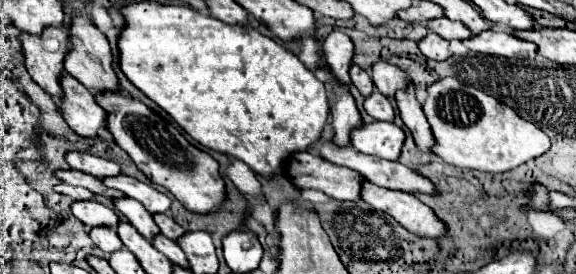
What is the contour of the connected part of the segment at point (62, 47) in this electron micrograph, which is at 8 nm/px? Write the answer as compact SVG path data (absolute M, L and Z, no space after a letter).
M50 26L40 36L20 34L26 56L26 70L32 80L54 100L60 100L60 72L70 44L70 34L62 26Z

